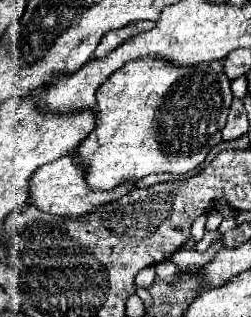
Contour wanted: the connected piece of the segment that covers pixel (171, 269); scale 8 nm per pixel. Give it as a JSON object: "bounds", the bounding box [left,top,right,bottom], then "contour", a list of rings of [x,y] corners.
{"bounds":[155,261,183,281],"contour":[[[163,261],[161,265],[155,265],[155,269],[157,269],[157,277],[159,279],[163,279],[163,281],[173,281],[179,273],[183,273],[177,265],[173,265],[171,261]]]}

